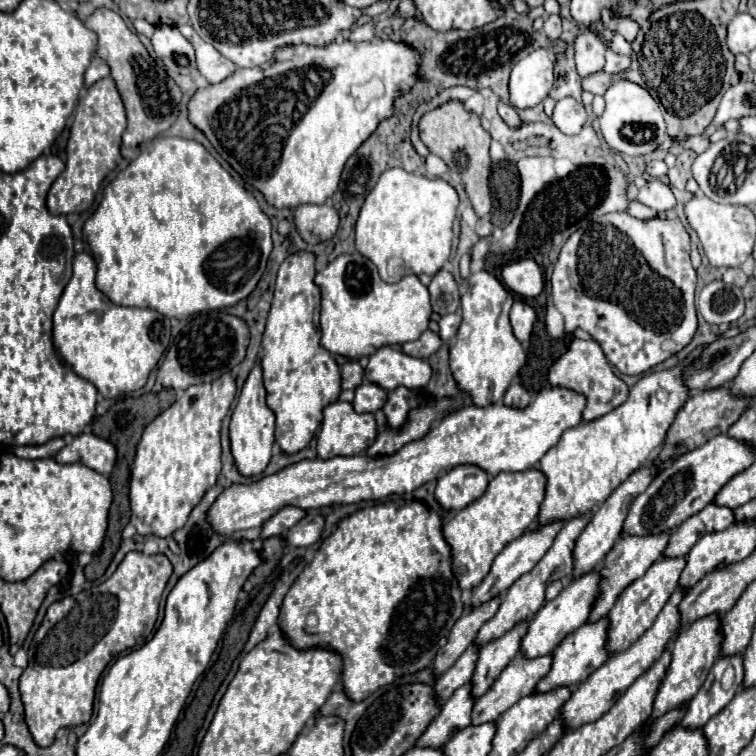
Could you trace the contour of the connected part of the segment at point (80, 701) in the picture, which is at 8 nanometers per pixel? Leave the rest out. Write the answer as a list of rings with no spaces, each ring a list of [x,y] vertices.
[[[128,552],[120,562],[120,566],[116,568],[116,572],[106,582],[90,590],[84,590],[78,596],[68,596],[64,600],[58,600],[48,608],[42,628],[34,634],[32,646],[28,648],[28,668],[20,676],[24,720],[28,724],[34,742],[40,748],[46,748],[54,742],[54,734],[58,732],[58,728],[80,726],[90,720],[94,690],[100,674],[104,672],[108,662],[116,658],[120,652],[138,648],[150,638],[158,618],[160,598],[170,574],[172,574],[172,564],[164,554],[144,556],[142,552]]]

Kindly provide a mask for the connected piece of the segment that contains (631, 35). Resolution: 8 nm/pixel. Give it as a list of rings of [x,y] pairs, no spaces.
[[[619,18],[616,31],[621,30],[621,35],[625,37],[628,42],[633,42],[638,34],[638,24],[632,20],[624,20]]]

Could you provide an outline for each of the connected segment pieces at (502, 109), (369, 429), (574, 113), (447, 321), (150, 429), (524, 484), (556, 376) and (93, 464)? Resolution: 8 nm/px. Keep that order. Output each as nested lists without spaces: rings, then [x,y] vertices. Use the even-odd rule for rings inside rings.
[[[500,102],[500,104],[498,104],[498,114],[500,114],[500,118],[502,118],[510,128],[520,128],[520,126],[522,126],[522,118],[518,116],[518,112],[516,112],[514,108],[510,108],[510,104]]]
[[[332,402],[324,408],[318,434],[318,458],[362,454],[376,440],[374,414],[358,414],[350,402]]]
[[[562,98],[552,114],[552,122],[564,132],[564,134],[578,134],[580,128],[586,122],[586,110],[580,100],[574,98]]]
[[[458,312],[446,314],[446,316],[440,320],[440,338],[442,338],[444,342],[448,342],[448,340],[452,340],[452,338],[456,336],[458,326],[460,326],[460,320],[462,320],[462,316],[460,316]]]
[[[230,374],[210,384],[190,386],[182,398],[144,428],[130,478],[130,524],[140,536],[172,536],[186,524],[192,508],[202,500],[206,490],[216,484],[222,470],[220,428],[234,396],[236,384]]]
[[[538,468],[512,474],[502,472],[488,482],[486,492],[478,500],[456,512],[454,518],[444,524],[442,534],[452,552],[452,572],[460,590],[478,586],[502,548],[534,526],[540,504],[544,500],[544,490],[546,476]]]
[[[574,340],[564,356],[560,356],[548,370],[548,382],[558,388],[568,388],[586,398],[586,408],[582,414],[582,422],[596,420],[614,408],[618,408],[628,398],[628,386],[612,372],[602,348],[594,340]]]
[[[86,432],[86,434],[74,436],[72,442],[56,454],[56,462],[60,464],[84,462],[88,468],[104,476],[110,476],[116,462],[116,450],[110,442]]]

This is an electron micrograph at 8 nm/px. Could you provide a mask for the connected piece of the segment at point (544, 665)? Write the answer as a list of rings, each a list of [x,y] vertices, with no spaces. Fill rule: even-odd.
[[[520,652],[502,670],[494,686],[476,700],[476,708],[472,708],[472,724],[486,724],[488,720],[498,720],[520,698],[532,694],[536,682],[548,674],[550,664],[552,656],[540,656],[530,660]]]

